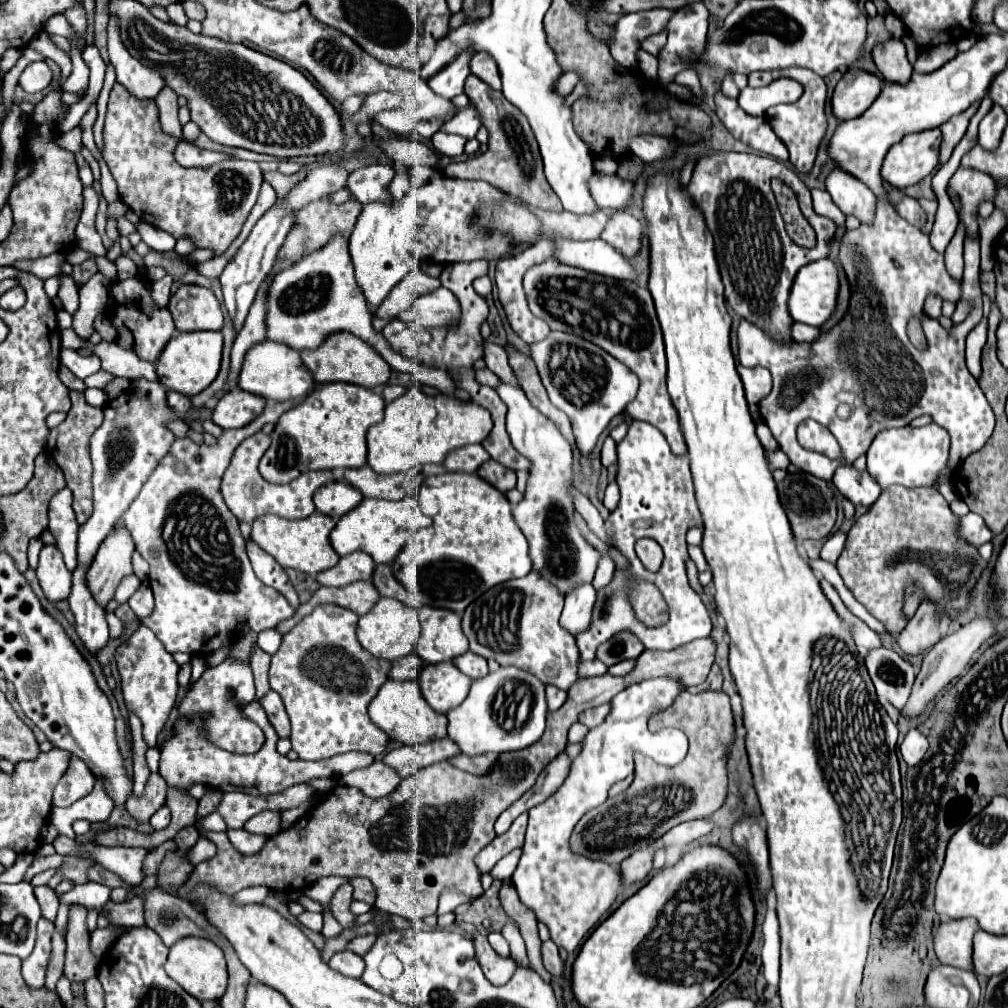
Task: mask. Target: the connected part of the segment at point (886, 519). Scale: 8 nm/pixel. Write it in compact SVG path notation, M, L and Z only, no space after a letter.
M892 485L886 491L882 491L880 499L864 515L860 515L854 521L852 529L848 531L846 551L838 559L836 567L840 571L840 577L844 579L844 585L852 591L856 601L860 601L868 609L868 613L882 621L890 633L896 633L908 623L902 615L902 597L906 583L916 581L924 589L924 599L936 599L942 605L950 605L950 611L964 609L968 593L972 591L976 579L982 573L980 563L982 559L976 547L966 547L966 543L956 537L954 513L948 511L948 503L936 489L906 489L900 485Z

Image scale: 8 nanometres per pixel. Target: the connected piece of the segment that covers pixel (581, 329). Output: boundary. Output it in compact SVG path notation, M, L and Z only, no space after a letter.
M546 259L544 263L530 267L524 273L522 285L530 311L544 319L550 329L574 333L586 341L592 341L594 345L600 345L638 375L640 389L636 399L626 407L626 413L632 419L646 421L660 429L670 445L670 451L674 455L684 455L686 443L678 427L678 413L666 391L664 339L650 291L638 287L636 283L616 281L584 269L562 265L556 259Z

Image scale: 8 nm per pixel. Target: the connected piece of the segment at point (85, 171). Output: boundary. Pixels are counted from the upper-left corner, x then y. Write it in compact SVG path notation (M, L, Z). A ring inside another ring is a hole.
M75 153L75 159L83 186L87 187L92 185L94 182L94 177L89 164L80 153Z

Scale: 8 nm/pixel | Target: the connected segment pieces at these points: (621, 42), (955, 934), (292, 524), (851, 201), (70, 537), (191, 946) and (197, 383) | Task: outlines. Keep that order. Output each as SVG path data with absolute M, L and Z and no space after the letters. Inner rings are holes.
M668 9L636 11L620 17L614 25L614 35L610 45L612 57L624 67L635 68L636 52L641 48L642 41L648 38L648 35L662 33L670 18L671 13Z
M942 921L934 933L934 951L940 963L972 971L972 937L978 931L976 921Z
M312 513L310 517L298 519L298 521L290 521L278 515L262 515L262 517L256 517L252 523L252 541L262 551L272 555L284 569L292 567L296 571L316 575L320 571L326 571L328 567L334 567L340 561L338 553L332 549L328 539L334 525L336 523L324 513Z
M834 169L826 179L826 191L844 215L854 215L860 223L872 225L876 213L876 197L870 189L866 189L866 185L860 185L860 181L848 177L848 173Z
M62 489L60 493L56 493L52 497L48 517L50 517L48 529L56 539L56 547L60 549L66 567L70 571L74 571L78 565L78 561L76 561L78 525L76 525L74 513L72 513L72 491L70 489Z
M184 937L184 941L178 941L172 945L168 961L166 961L166 973L192 997L198 1001L210 999L218 1001L222 999L226 987L228 987L228 973L226 973L226 961L224 953L218 945L212 945L212 941L202 941L198 937Z
M176 333L164 347L156 373L160 383L176 393L194 397L204 391L218 375L222 361L222 333Z

